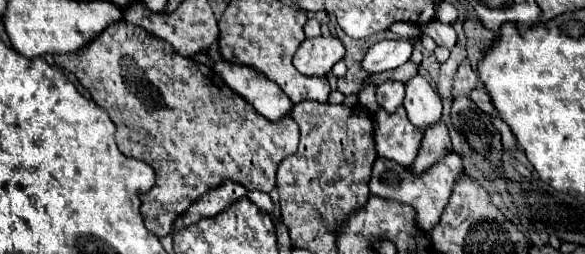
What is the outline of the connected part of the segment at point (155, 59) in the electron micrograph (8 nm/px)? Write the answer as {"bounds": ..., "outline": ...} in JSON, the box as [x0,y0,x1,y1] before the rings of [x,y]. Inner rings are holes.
{"bounds":[54,19,300,237],"outline":[[[124,19],[106,27],[106,31],[102,31],[82,51],[56,55],[54,61],[56,65],[72,71],[82,87],[92,95],[92,101],[108,113],[116,125],[118,149],[124,155],[140,159],[154,169],[156,185],[142,197],[140,213],[146,229],[156,237],[168,235],[174,219],[184,213],[192,201],[228,179],[240,183],[246,187],[246,191],[270,193],[276,187],[278,163],[298,149],[300,131],[290,115],[276,123],[266,121],[254,111],[252,105],[230,91],[212,67],[178,55],[168,41],[162,41],[140,25],[132,25]]]}

